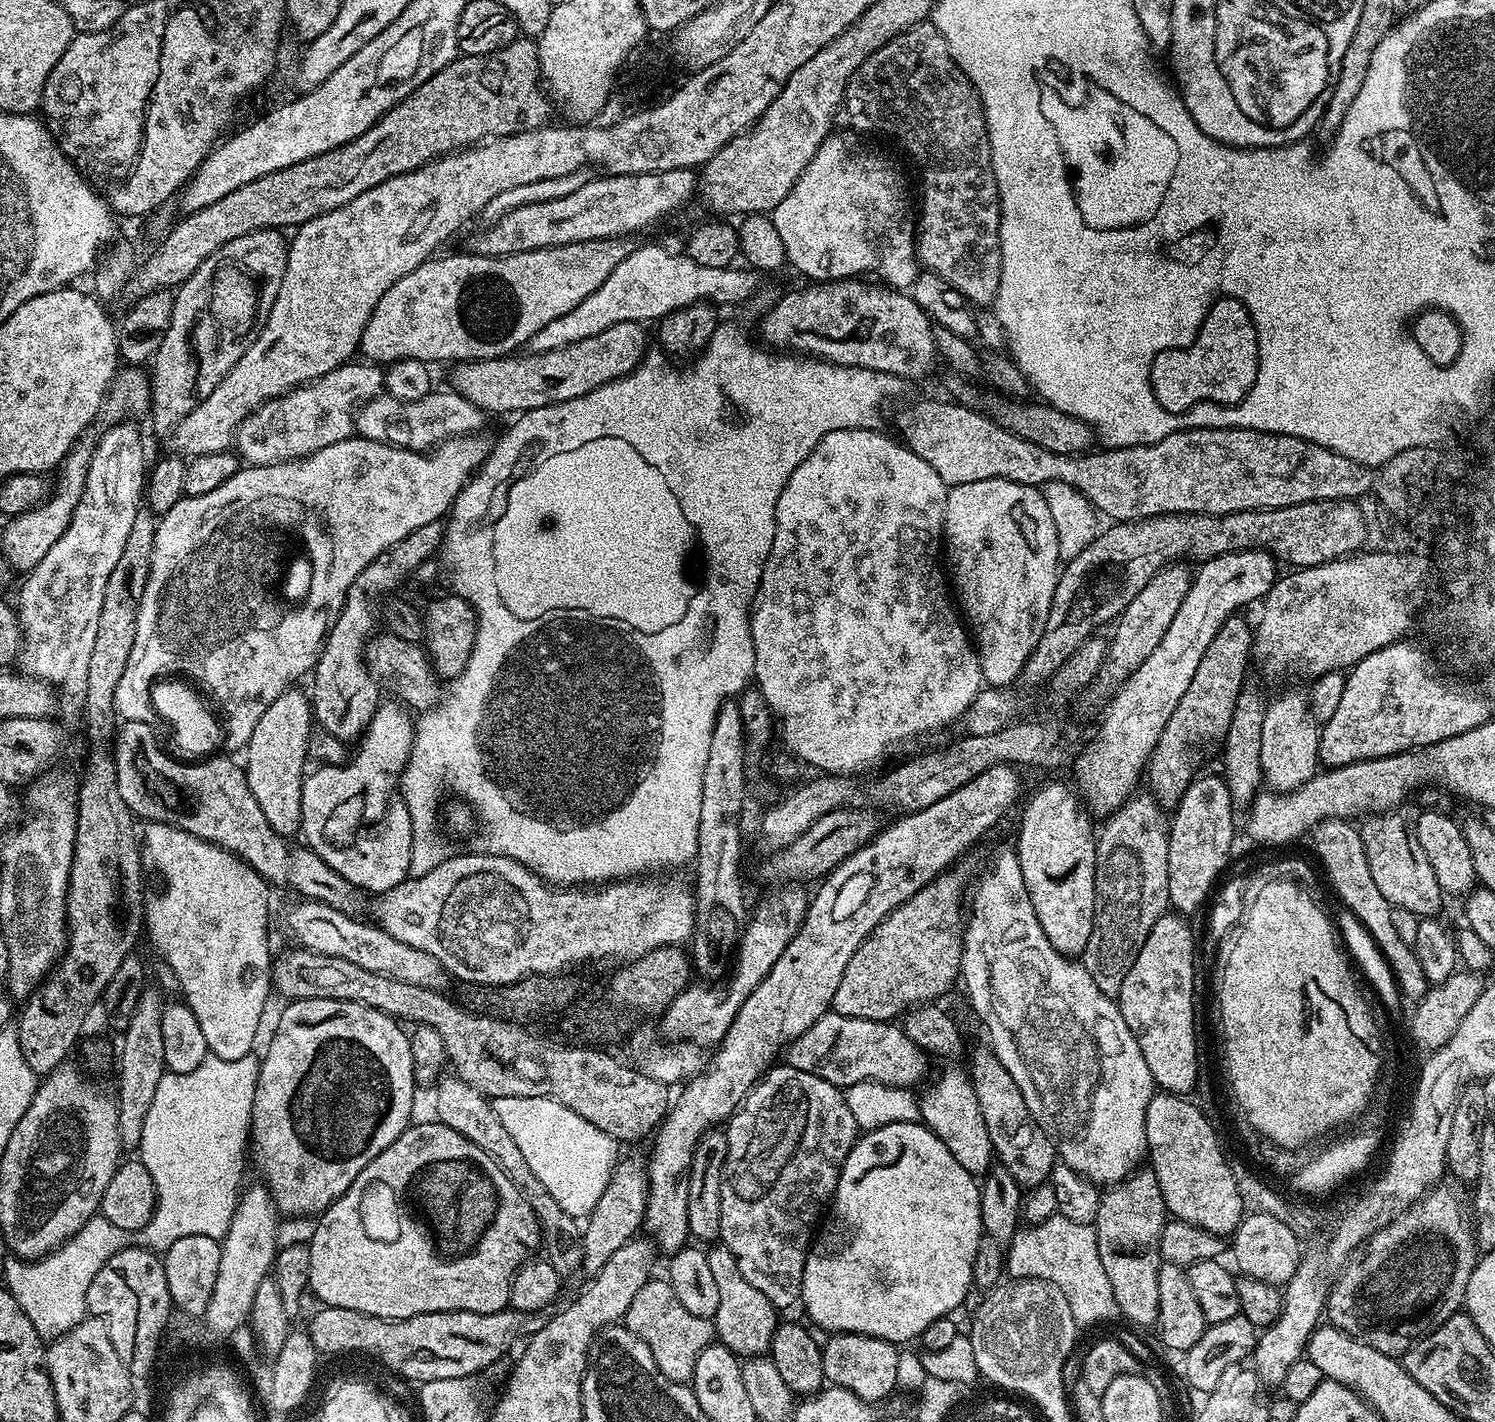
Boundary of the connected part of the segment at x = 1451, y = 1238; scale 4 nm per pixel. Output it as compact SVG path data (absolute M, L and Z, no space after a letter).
M1456 1182L1437 1183L1428 1189L1420 1200L1417 1200L1411 1208L1400 1212L1386 1226L1382 1226L1380 1230L1368 1237L1351 1256L1348 1257L1344 1268L1340 1272L1340 1277L1336 1280L1336 1285L1331 1285L1328 1293L1328 1303L1326 1305L1326 1320L1338 1330L1342 1330L1346 1334L1350 1334L1350 1338L1354 1338L1358 1342L1366 1342L1366 1346L1374 1346L1374 1350L1382 1350L1382 1354L1387 1356L1403 1357L1404 1351L1420 1339L1421 1336L1428 1335L1430 1329L1436 1328L1442 1322L1446 1322L1451 1316L1457 1315L1461 1311L1464 1303L1464 1295L1466 1294L1466 1286L1470 1282L1470 1274L1476 1268L1478 1259L1478 1245L1476 1243L1476 1225L1474 1223L1474 1204L1468 1196L1463 1192L1461 1185Z

